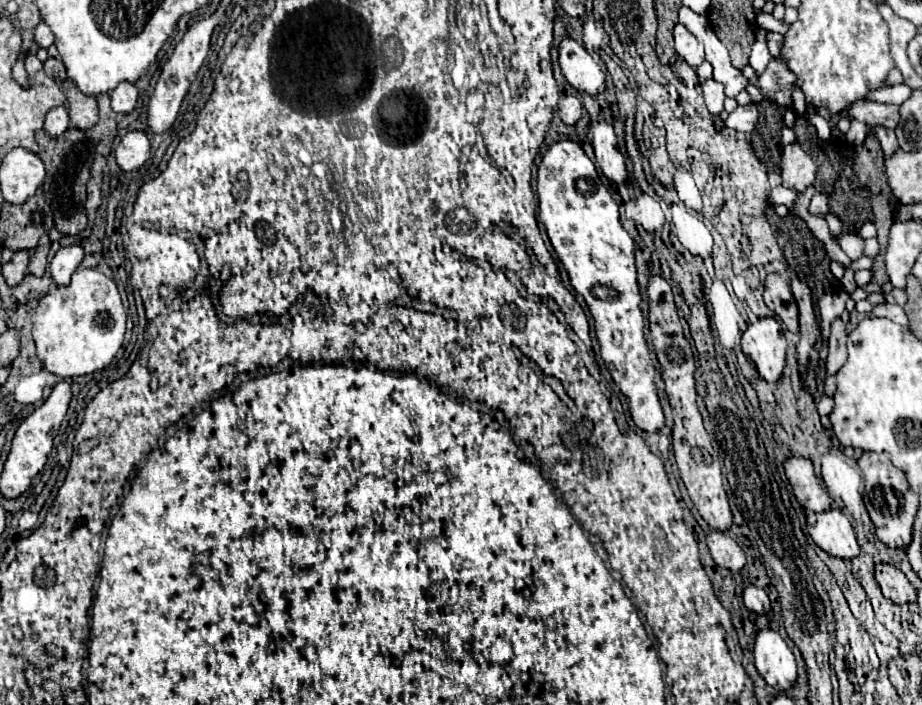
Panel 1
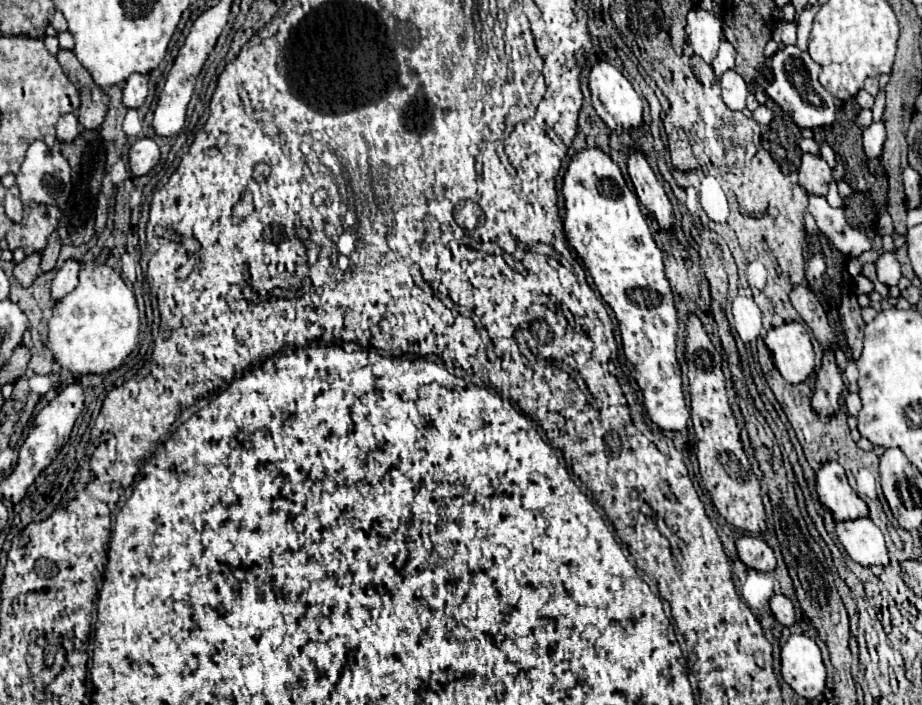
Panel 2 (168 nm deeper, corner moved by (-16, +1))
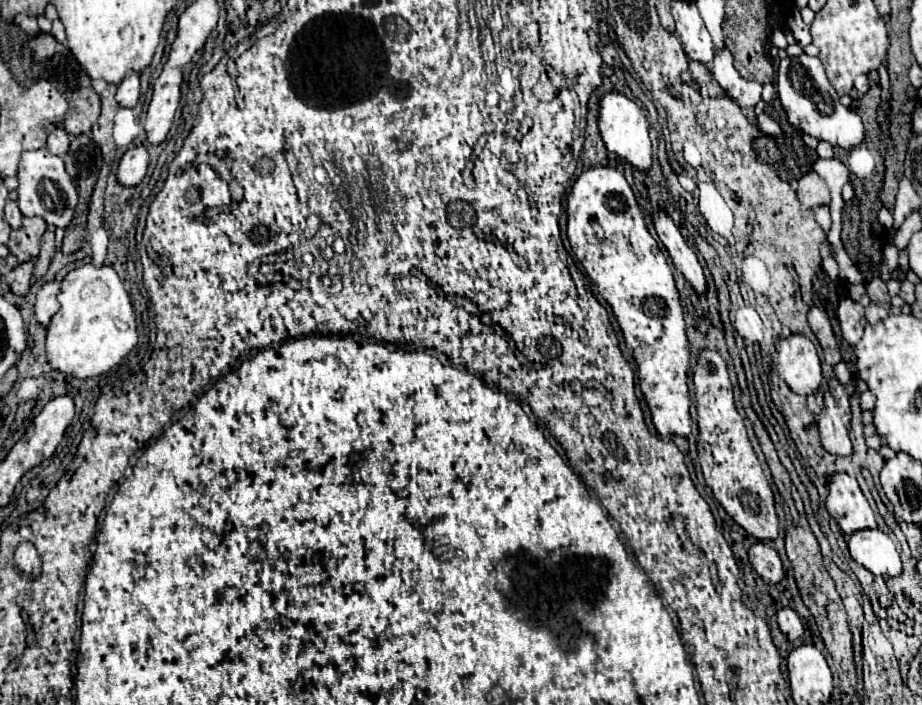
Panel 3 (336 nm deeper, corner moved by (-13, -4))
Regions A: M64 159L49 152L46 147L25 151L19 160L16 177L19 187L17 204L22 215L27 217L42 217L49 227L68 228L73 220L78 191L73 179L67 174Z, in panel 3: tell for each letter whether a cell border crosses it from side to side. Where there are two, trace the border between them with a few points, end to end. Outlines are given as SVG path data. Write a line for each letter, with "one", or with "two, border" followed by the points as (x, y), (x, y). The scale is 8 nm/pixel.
A: one

